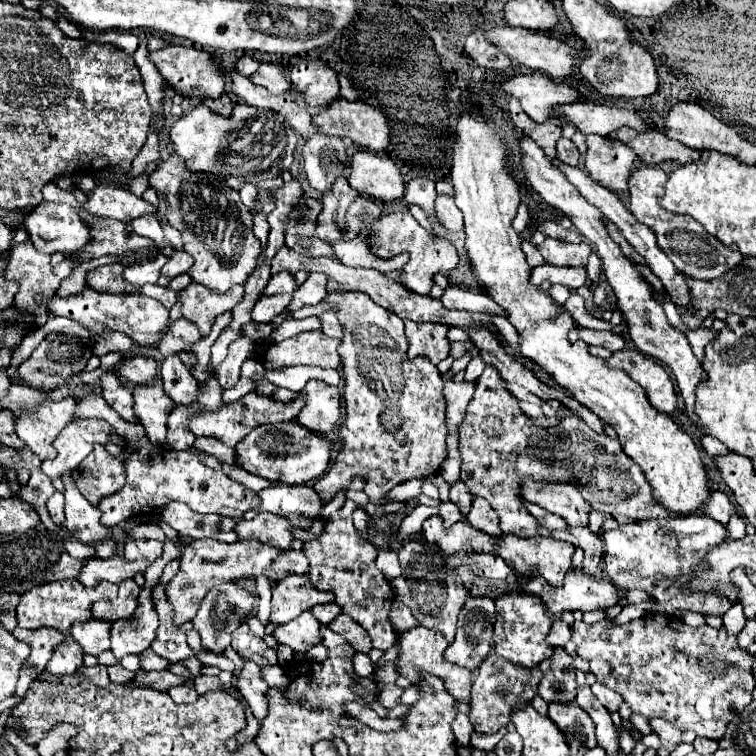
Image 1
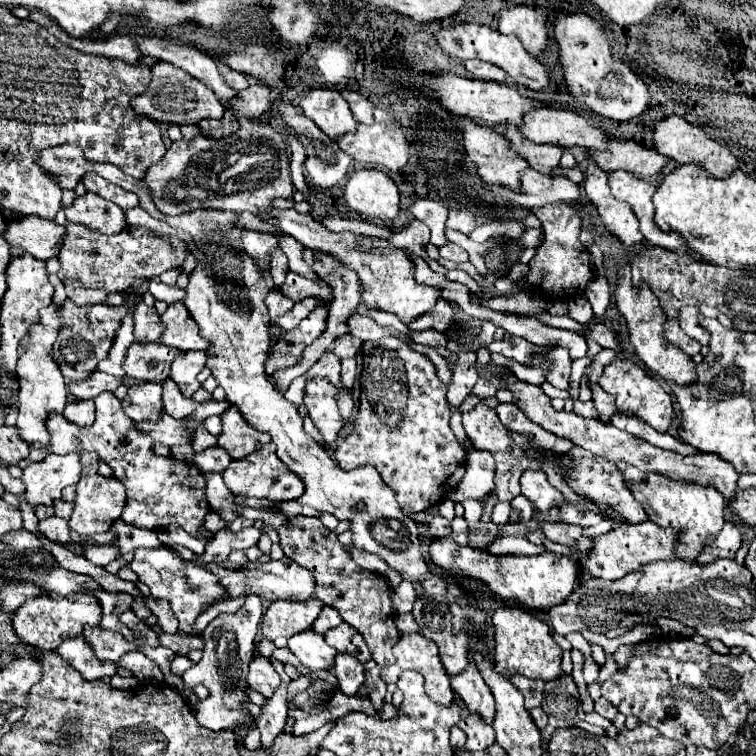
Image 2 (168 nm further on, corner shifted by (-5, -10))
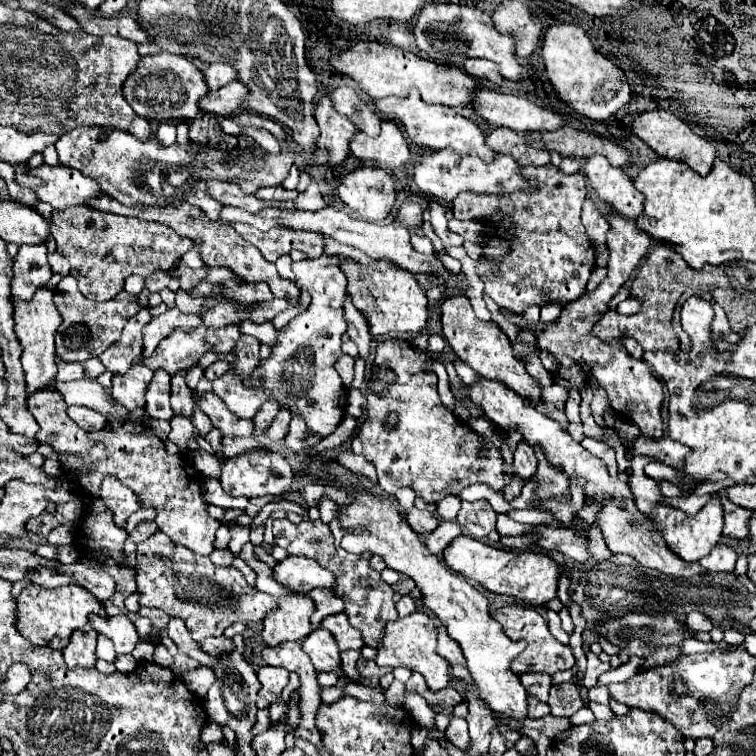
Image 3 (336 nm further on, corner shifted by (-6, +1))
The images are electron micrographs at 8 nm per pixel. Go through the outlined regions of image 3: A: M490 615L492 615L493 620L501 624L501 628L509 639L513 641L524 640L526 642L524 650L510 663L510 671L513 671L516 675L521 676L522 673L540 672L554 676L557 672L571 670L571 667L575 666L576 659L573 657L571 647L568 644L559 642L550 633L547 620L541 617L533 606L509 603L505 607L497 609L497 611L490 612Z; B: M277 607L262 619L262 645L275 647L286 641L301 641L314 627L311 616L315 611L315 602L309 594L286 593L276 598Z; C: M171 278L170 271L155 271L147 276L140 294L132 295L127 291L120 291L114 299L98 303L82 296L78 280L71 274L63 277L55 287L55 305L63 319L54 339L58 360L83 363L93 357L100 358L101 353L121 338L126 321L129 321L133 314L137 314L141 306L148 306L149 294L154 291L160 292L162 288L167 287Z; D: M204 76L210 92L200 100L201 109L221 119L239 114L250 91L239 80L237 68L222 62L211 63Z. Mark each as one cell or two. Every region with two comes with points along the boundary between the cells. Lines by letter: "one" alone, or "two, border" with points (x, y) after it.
A: one
B: one
C: one
D: two, border (238, 78), (219, 88), (210, 90)

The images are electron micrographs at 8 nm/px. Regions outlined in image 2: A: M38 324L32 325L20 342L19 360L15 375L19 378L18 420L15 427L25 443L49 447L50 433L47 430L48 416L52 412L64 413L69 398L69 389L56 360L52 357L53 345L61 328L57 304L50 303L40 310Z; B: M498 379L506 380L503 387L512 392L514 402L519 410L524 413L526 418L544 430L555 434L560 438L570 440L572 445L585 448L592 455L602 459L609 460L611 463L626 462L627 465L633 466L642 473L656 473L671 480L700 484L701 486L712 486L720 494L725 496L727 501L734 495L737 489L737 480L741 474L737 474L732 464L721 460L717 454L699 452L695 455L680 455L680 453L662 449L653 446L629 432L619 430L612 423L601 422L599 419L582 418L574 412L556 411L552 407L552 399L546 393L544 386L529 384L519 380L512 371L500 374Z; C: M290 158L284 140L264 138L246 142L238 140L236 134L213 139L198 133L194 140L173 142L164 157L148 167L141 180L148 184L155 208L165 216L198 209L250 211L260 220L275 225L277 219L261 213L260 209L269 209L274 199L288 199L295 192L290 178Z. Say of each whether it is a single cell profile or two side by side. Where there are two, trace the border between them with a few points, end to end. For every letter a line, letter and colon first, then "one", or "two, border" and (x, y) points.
A: one
B: one
C: one

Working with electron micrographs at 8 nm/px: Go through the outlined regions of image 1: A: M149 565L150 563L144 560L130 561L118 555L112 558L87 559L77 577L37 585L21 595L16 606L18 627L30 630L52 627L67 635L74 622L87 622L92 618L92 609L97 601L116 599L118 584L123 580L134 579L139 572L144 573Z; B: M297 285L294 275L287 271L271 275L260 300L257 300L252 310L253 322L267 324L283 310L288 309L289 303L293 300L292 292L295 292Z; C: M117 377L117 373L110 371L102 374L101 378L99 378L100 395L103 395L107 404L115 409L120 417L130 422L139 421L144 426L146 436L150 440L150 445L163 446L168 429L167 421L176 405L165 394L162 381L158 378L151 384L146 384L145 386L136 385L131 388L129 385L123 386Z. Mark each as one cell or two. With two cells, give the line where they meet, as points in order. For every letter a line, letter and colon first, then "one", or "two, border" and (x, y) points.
A: two, border (76, 577), (85, 585), (94, 585), (100, 580), (117, 584)
B: two, border (291, 294), (281, 292), (261, 296)
C: two, border (132, 388), (132, 410), (138, 420)

